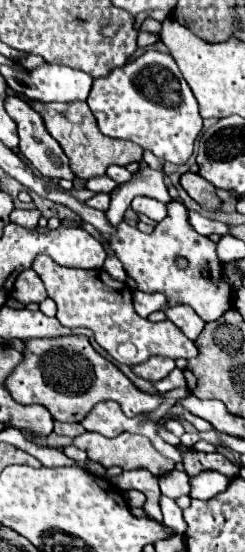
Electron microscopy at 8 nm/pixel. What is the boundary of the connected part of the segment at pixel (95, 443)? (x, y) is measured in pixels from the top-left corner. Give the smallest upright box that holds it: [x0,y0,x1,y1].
[73,432,175,478]

